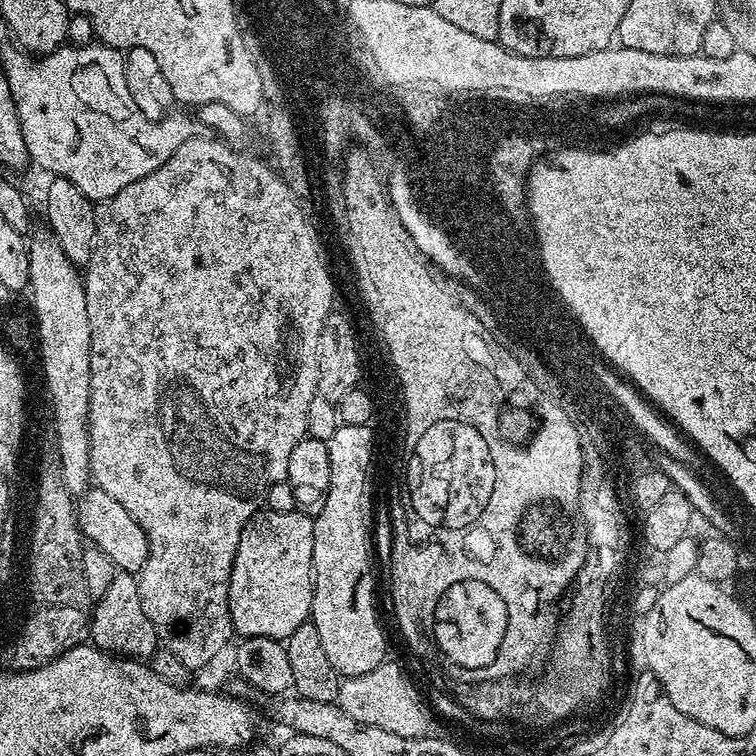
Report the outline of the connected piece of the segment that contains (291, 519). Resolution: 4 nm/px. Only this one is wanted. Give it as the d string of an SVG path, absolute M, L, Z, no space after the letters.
M261 510L250 518L238 542L238 554L230 570L228 609L232 631L237 637L261 636L284 642L298 626L312 615L312 555L314 554L314 519L304 512L267 512Z

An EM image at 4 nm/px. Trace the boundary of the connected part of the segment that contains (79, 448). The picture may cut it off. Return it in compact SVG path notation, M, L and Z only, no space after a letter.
M41 226L33 236L27 237L28 257L30 258L30 278L28 288L32 292L31 315L34 317L34 332L38 337L40 364L44 367L44 384L52 399L52 420L56 423L54 435L57 454L60 456L62 478L66 490L80 494L89 487L92 480L90 464L90 442L88 441L88 407L90 406L90 318L86 314L86 294L81 269L66 258L66 250L58 242L51 228Z

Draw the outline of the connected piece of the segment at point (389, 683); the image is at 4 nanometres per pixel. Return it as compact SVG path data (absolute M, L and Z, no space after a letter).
M385 662L374 666L374 670L369 670L367 674L358 674L357 676L346 676L340 682L340 699L338 701L342 710L350 714L357 722L366 722L370 726L379 726L382 730L390 730L394 734L402 734L402 738L418 738L419 736L429 735L432 724L432 716L428 713L430 710L429 701L425 693L420 693L420 688L411 680L409 675L400 664L391 664Z

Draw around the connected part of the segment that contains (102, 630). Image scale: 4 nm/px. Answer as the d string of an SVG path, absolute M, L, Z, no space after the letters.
M117 571L114 582L110 582L106 594L95 601L91 609L90 640L95 647L114 656L141 662L151 661L158 651L156 631L142 610L142 598L138 594L138 579L131 572Z

